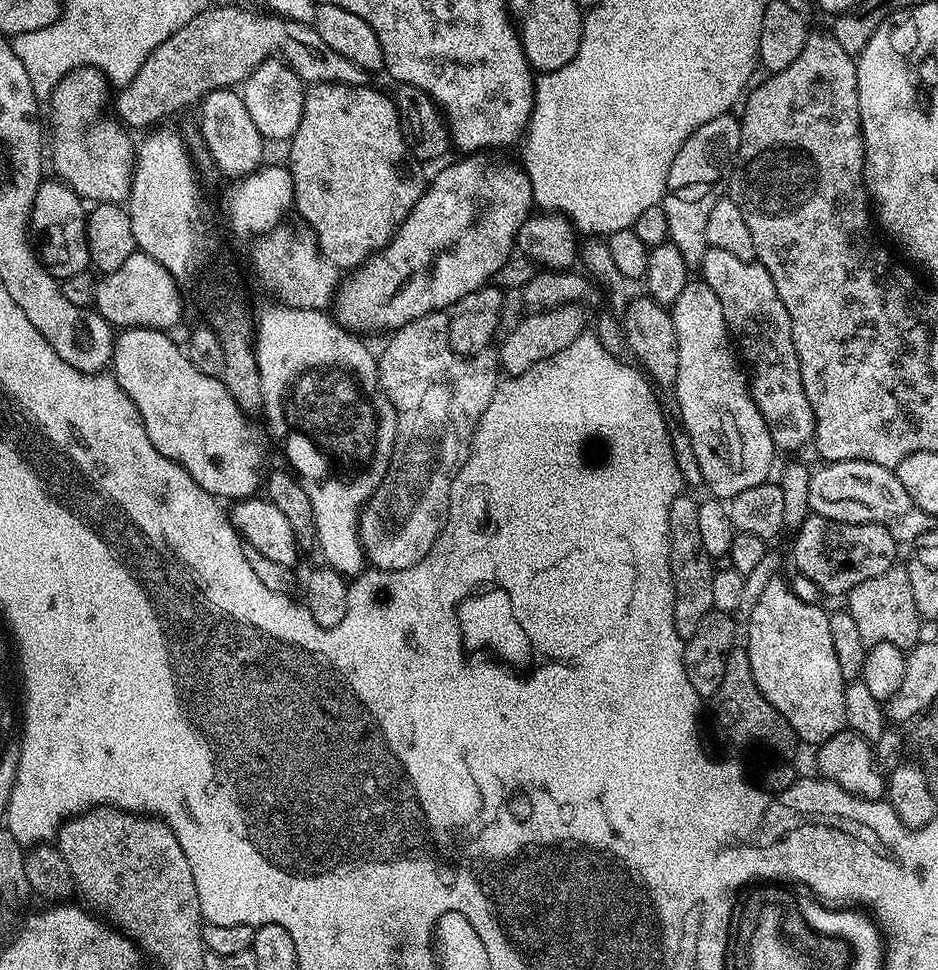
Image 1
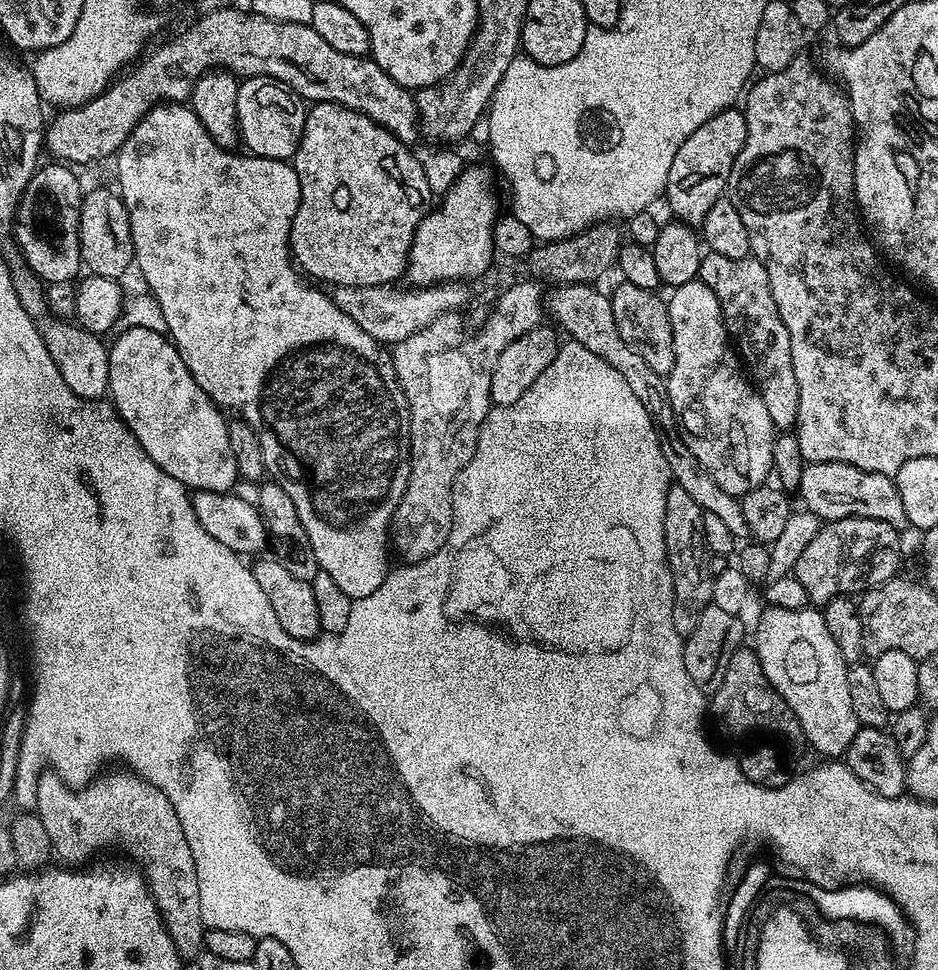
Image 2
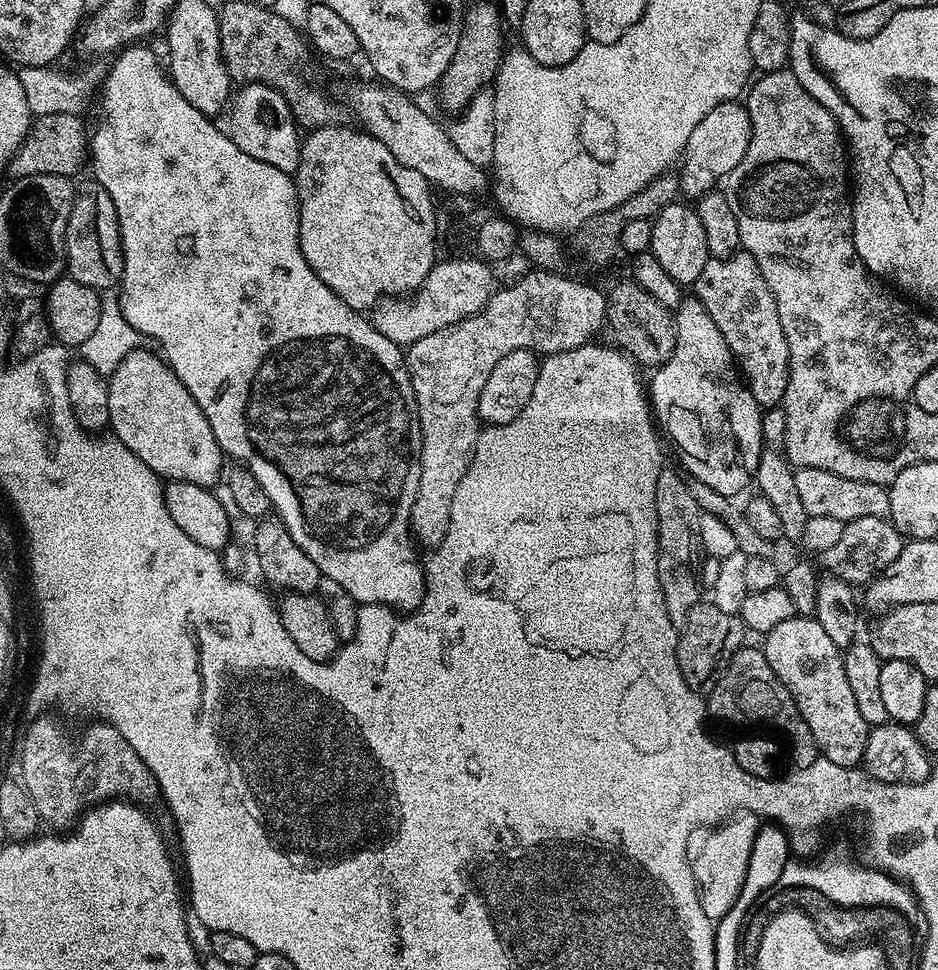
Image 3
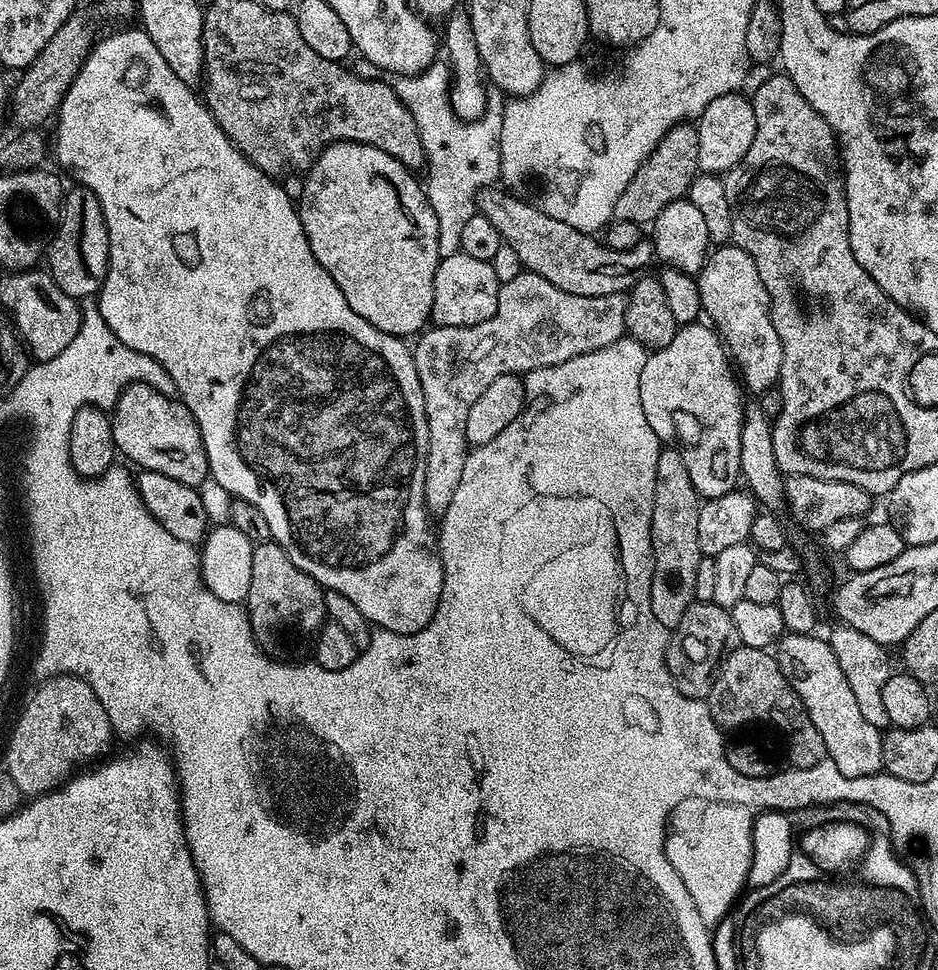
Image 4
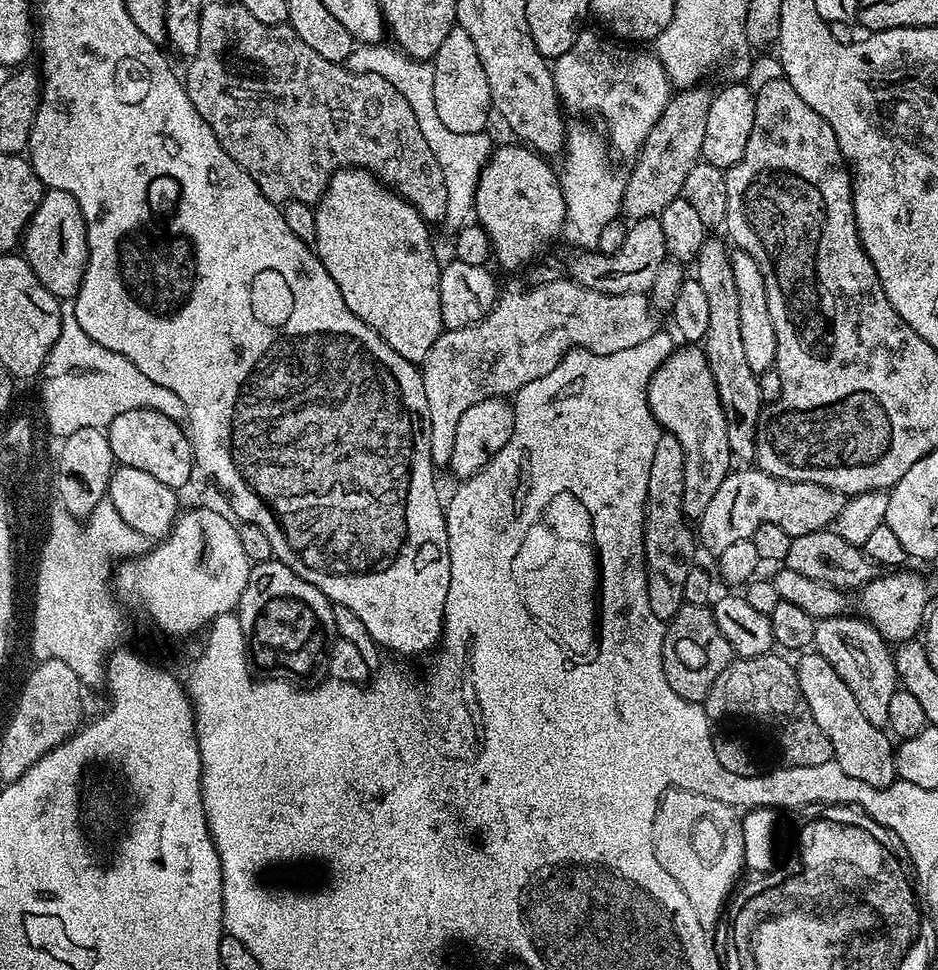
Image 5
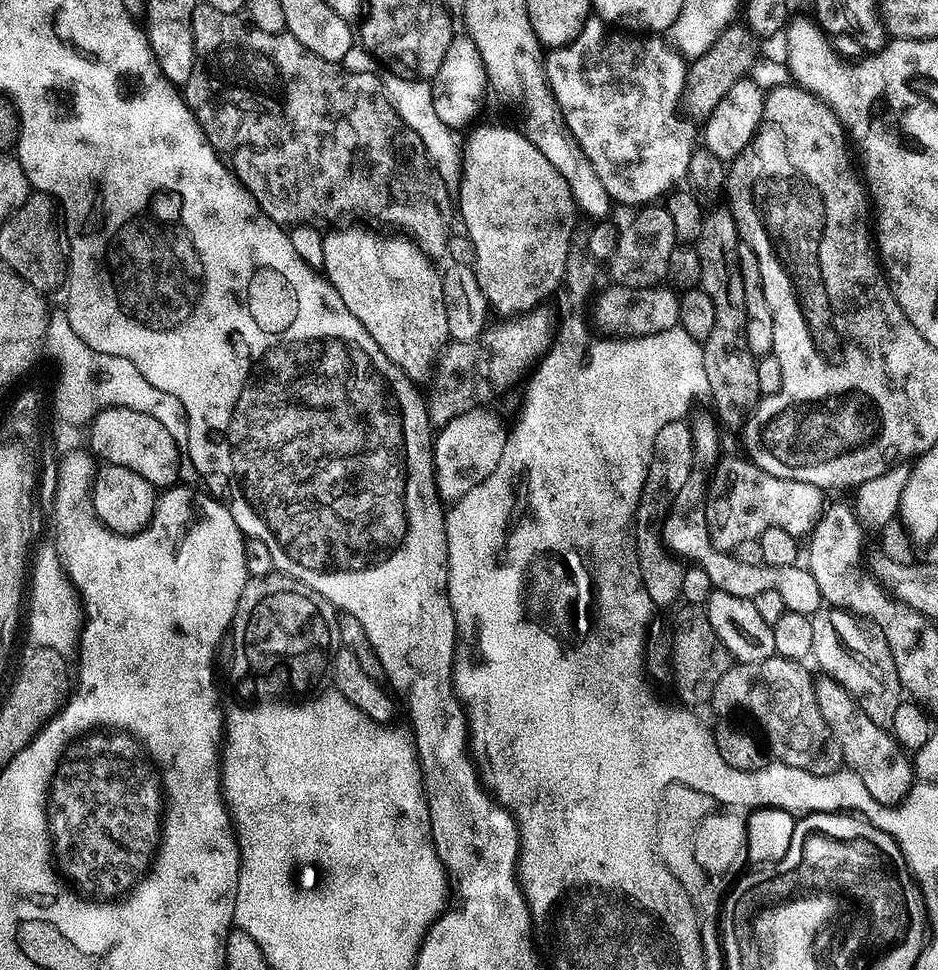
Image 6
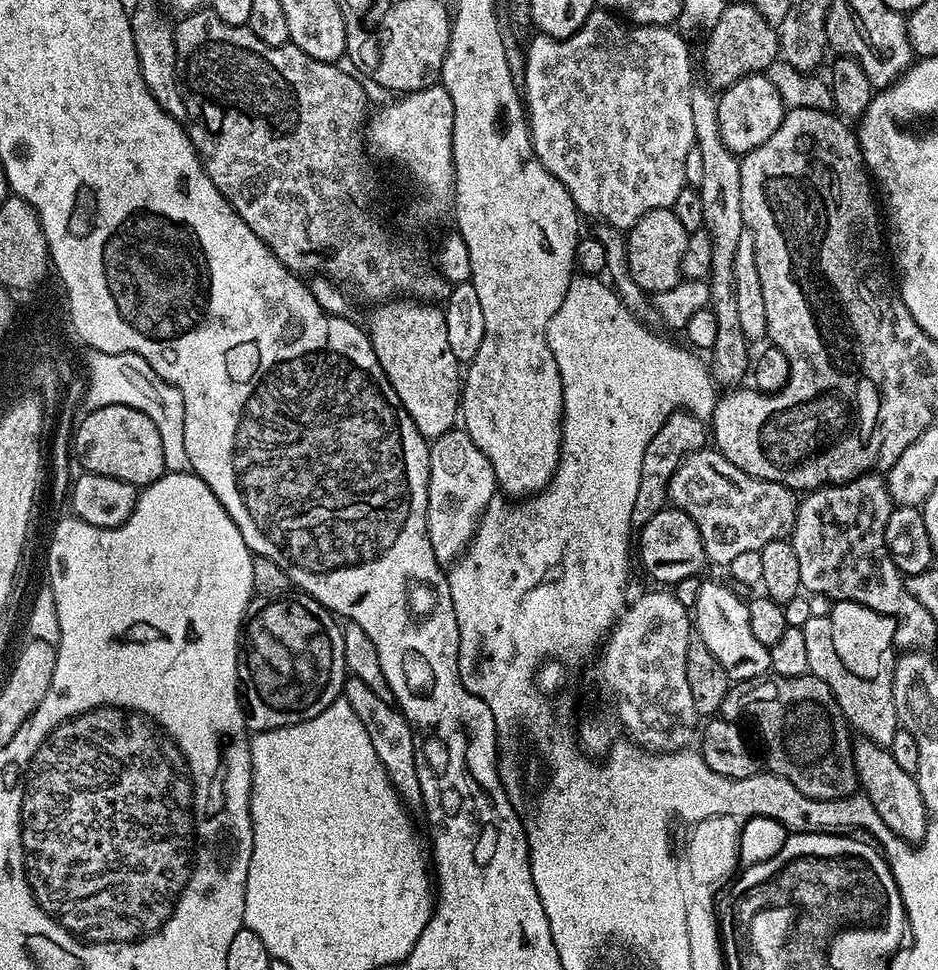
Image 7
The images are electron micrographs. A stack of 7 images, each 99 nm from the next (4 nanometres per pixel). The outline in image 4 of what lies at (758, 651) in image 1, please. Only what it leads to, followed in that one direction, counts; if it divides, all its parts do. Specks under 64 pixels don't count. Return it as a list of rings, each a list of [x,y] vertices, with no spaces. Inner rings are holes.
[[[788,632],[778,641],[778,659],[782,674],[794,686],[798,698],[806,706],[806,714],[810,714],[810,722],[814,722],[818,734],[822,734],[822,742],[826,742],[828,759],[846,774],[846,778],[864,779],[875,776],[884,767],[883,742],[881,729],[870,726],[866,717],[858,710],[858,701],[850,690],[850,682],[846,682],[846,674],[842,674],[842,666],[838,666],[838,658],[834,658],[834,650],[827,642],[816,634],[798,634]]]

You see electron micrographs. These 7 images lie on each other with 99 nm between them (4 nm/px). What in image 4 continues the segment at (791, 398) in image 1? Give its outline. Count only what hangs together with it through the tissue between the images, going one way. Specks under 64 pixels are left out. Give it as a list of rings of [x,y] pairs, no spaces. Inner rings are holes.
[[[732,242],[713,247],[704,261],[703,270],[696,276],[696,285],[703,315],[713,320],[708,319],[738,369],[743,387],[753,394],[777,387],[782,370],[782,342],[778,342],[769,291],[762,282],[754,258]]]

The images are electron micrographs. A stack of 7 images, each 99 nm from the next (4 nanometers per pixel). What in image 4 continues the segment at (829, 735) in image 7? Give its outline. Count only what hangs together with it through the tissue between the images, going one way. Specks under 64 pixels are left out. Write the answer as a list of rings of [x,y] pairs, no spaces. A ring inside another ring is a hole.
[[[743,646],[735,648],[722,662],[706,703],[714,722],[722,730],[740,728],[755,720],[760,724],[773,724],[788,743],[787,763],[793,768],[818,766],[818,762],[828,759],[822,734],[818,734],[814,722],[810,722],[802,698],[798,698],[786,674],[782,674],[779,659],[771,651]]]

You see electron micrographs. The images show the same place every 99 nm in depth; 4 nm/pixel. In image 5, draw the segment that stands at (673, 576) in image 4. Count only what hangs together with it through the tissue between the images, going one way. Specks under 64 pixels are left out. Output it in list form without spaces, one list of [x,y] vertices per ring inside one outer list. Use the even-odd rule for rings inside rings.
[[[665,431],[658,438],[655,445],[654,459],[650,461],[650,486],[646,490],[644,503],[644,561],[646,562],[646,590],[650,610],[662,621],[670,621],[678,614],[678,610],[685,604],[683,590],[686,585],[686,576],[694,566],[692,560],[698,552],[698,540],[688,529],[690,520],[683,512],[683,482],[685,481],[685,455],[682,445],[674,434]]]

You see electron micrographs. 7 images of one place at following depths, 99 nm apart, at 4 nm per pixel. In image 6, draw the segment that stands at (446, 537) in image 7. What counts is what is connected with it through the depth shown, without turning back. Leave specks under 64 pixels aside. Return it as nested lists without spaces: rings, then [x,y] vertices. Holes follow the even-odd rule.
[[[484,406],[471,408],[466,414],[458,414],[458,418],[443,425],[435,433],[432,466],[436,469],[436,490],[441,501],[459,501],[470,490],[474,490],[474,486],[478,486],[480,482],[490,478],[490,474],[494,474],[494,466],[498,466],[498,458],[502,458],[502,450],[509,440],[509,435],[504,433],[503,422],[494,413],[487,412],[488,410]]]

